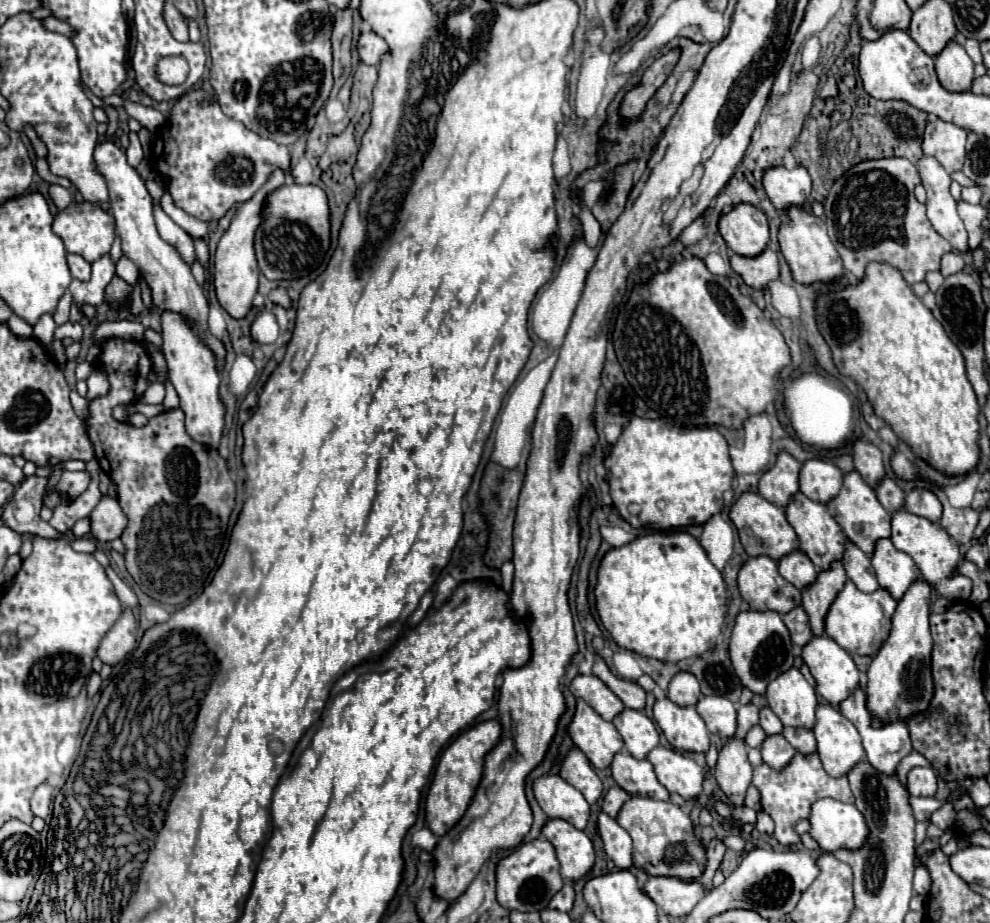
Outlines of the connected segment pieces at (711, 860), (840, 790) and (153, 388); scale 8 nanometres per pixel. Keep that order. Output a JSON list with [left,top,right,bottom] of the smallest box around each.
[[700,838,726,890],[752,752,854,846],[138,384,164,404]]

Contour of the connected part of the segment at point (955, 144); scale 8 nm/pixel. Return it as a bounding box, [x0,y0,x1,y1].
[922,116,966,174]

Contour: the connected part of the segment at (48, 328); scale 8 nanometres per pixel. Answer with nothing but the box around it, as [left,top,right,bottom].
[34,314,56,348]

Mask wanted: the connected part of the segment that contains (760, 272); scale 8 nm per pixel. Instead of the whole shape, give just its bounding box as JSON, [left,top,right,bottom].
[730,248,780,290]

